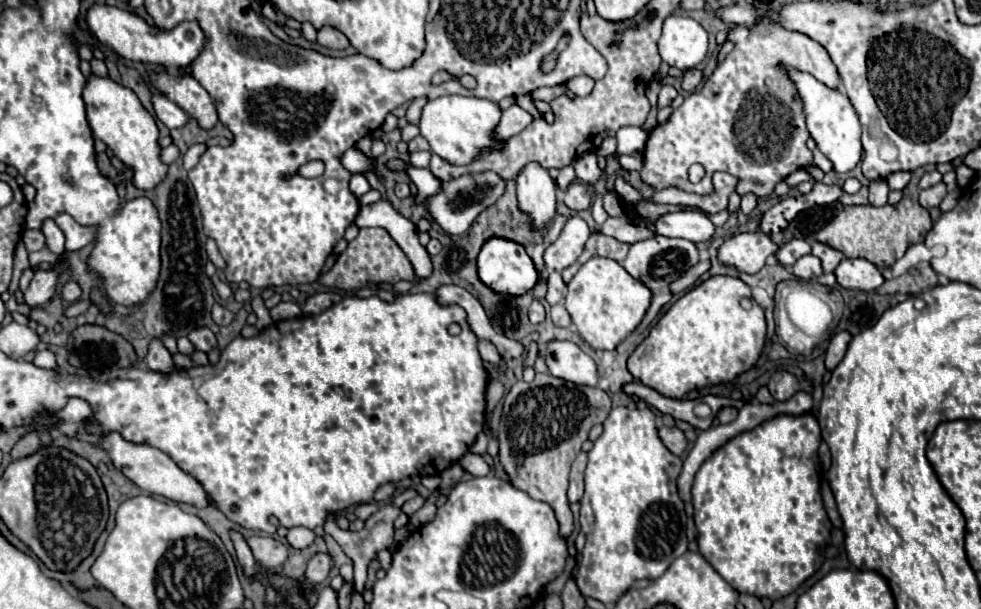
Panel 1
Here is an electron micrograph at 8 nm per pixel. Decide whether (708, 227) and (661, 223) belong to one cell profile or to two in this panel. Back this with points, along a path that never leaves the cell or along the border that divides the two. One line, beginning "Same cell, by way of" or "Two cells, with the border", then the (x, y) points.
Same cell, by way of (684, 220), (668, 230)

